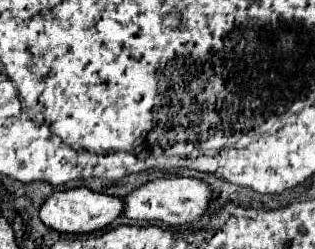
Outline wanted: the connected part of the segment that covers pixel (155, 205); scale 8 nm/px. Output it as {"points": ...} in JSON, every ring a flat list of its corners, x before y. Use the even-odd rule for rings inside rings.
{"points":[[172,177,172,179,154,179,130,193,124,203,124,215,136,221,162,221,166,225,184,225,200,221,210,203,214,199,214,191,210,183,196,177]]}

